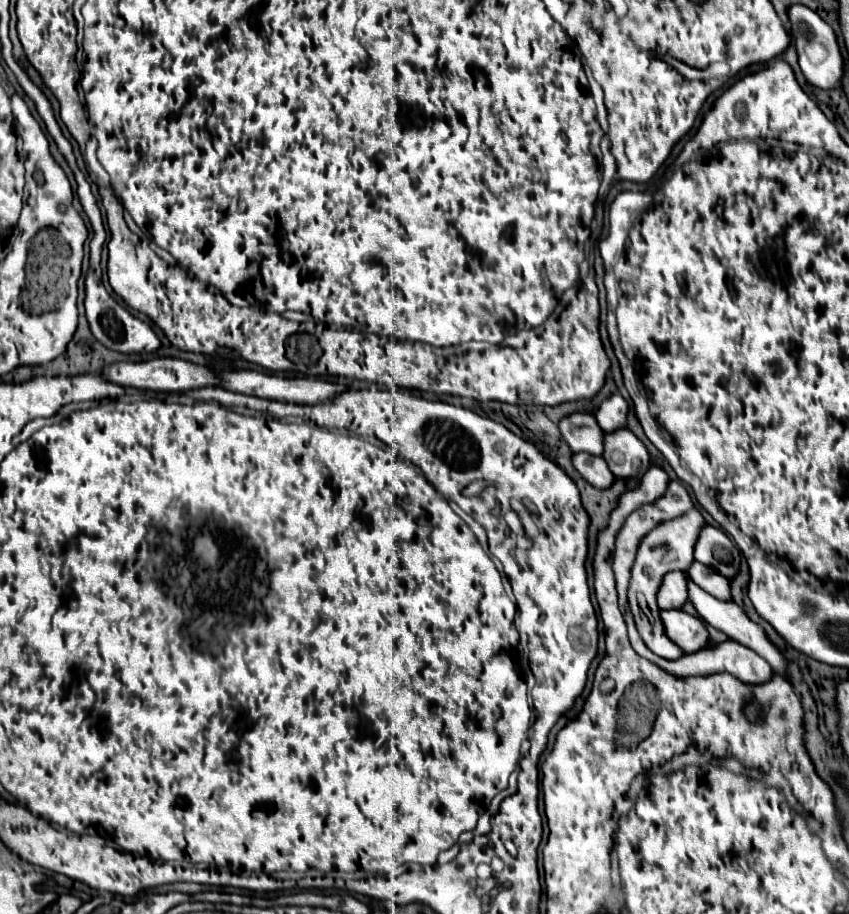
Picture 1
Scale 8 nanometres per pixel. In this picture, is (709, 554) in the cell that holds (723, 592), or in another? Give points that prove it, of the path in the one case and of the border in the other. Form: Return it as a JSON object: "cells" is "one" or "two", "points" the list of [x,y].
{"cells":"two","points":[[694,561],[700,562],[705,566],[711,567],[713,570],[716,570],[716,573],[719,573],[721,574],[721,576],[730,579]]}

